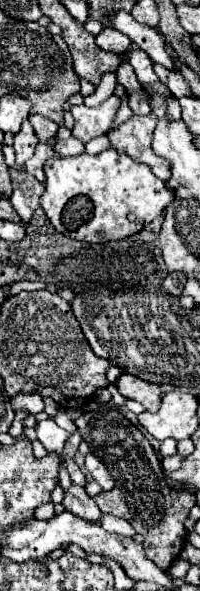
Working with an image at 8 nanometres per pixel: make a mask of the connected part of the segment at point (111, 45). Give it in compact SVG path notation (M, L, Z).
M103 27L103 31L95 37L95 41L103 51L111 51L117 55L123 55L131 47L131 39L113 27Z

